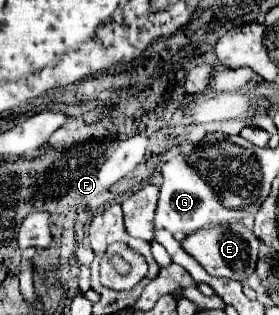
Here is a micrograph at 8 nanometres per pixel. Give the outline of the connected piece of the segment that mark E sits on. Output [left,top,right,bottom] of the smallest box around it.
[181,223,259,281]

